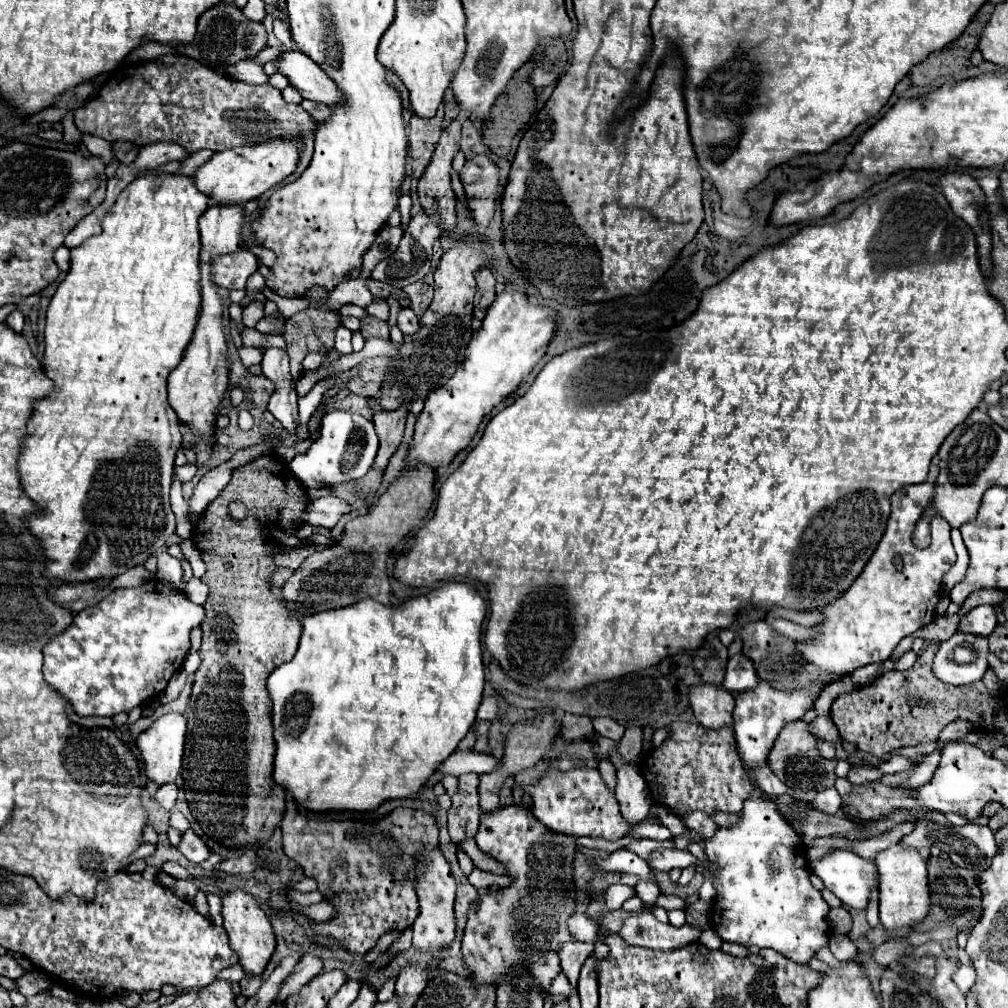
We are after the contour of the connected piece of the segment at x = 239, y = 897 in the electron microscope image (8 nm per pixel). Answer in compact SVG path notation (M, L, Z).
M245 889L227 891L221 897L221 915L223 915L223 927L229 935L229 943L231 943L231 947L235 947L243 969L249 975L263 973L263 969L267 967L267 963L275 951L275 935L273 935L273 927L269 923L269 917L259 907L255 897L251 893L247 893Z

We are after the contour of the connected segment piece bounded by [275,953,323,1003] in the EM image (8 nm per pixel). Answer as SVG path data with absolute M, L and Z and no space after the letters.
M307 953L295 967L295 973L285 981L285 985L279 991L279 997L275 999L277 1003L283 1003L289 995L297 993L307 981L311 981L315 975L319 975L319 971L323 969L323 959L317 955Z

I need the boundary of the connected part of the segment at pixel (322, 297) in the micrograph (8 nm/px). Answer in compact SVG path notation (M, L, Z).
M313 287L313 291L309 289L305 295L303 295L303 299L305 301L309 301L315 309L321 309L321 311L333 311L333 309L329 309L329 305L327 305L327 301L329 301L329 289L321 289L321 287Z

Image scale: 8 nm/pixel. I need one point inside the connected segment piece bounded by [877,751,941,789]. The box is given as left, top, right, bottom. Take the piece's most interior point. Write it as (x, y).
(924, 771)

